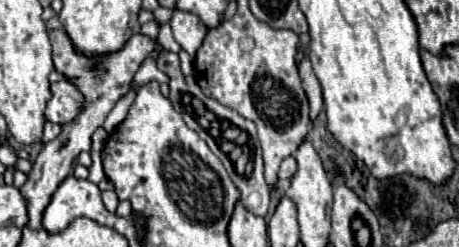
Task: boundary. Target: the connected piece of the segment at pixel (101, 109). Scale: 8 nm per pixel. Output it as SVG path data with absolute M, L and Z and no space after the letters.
M48 30L50 36L50 44L52 44L52 60L54 60L54 68L58 72L62 72L70 82L74 82L84 98L86 98L86 106L80 112L80 116L70 122L64 124L62 134L54 140L50 140L48 144L42 146L42 152L38 154L32 172L28 174L28 182L20 188L22 196L28 202L28 228L32 230L40 230L42 228L42 214L48 206L48 202L52 200L52 194L56 192L56 188L60 186L60 182L64 178L68 178L68 174L72 172L72 164L78 158L80 152L90 152L90 144L92 144L92 134L96 128L100 128L106 120L106 116L110 114L110 110L114 108L114 104L128 94L130 90L130 82L132 76L136 74L138 66L144 62L144 58L152 52L152 50L160 50L160 44L148 36L142 34L134 34L128 44L108 56L96 56L96 58L86 58L82 54L78 54L70 42L70 38L62 32L62 30Z

